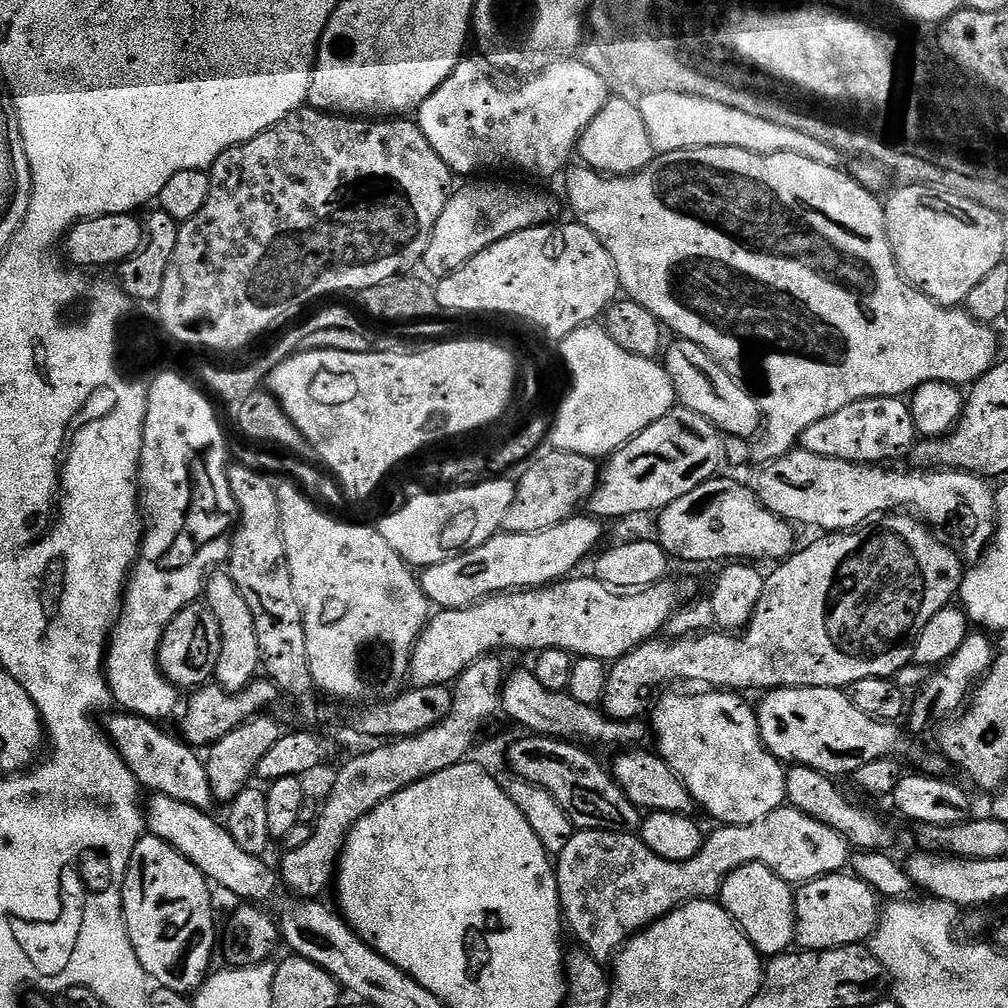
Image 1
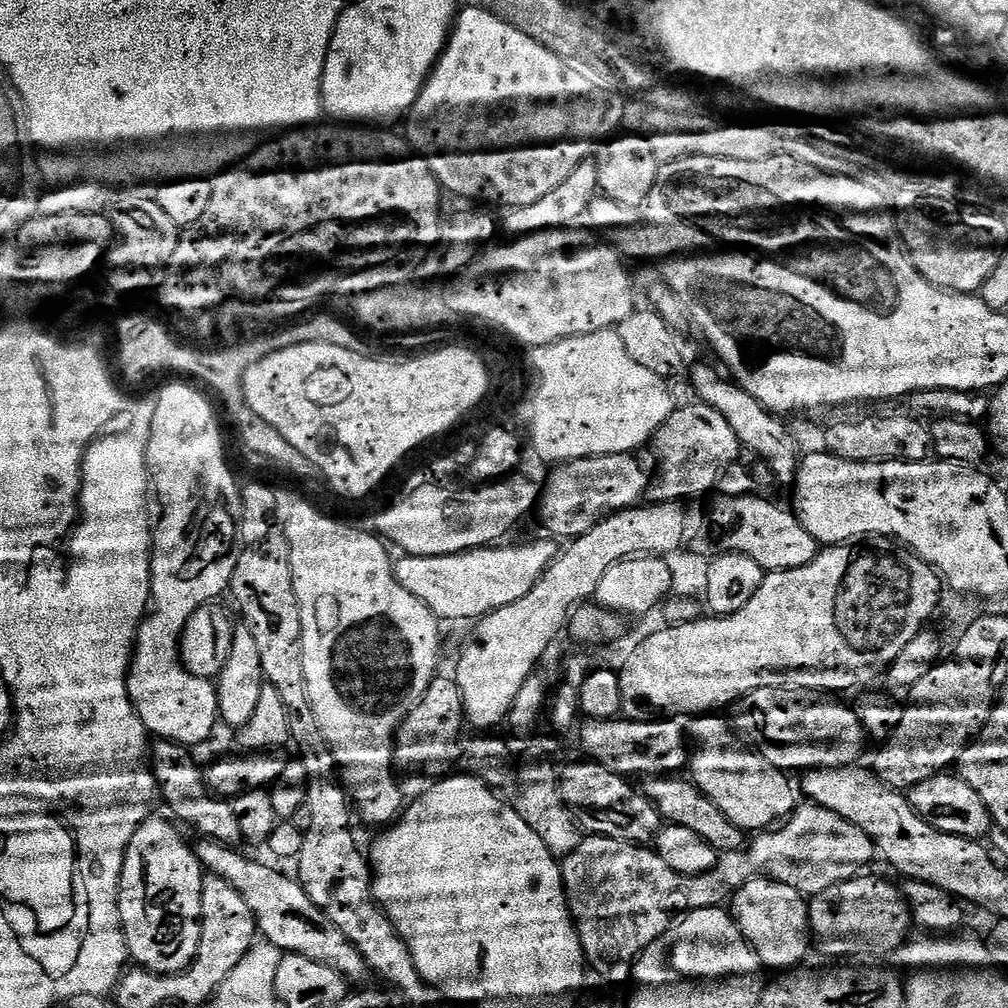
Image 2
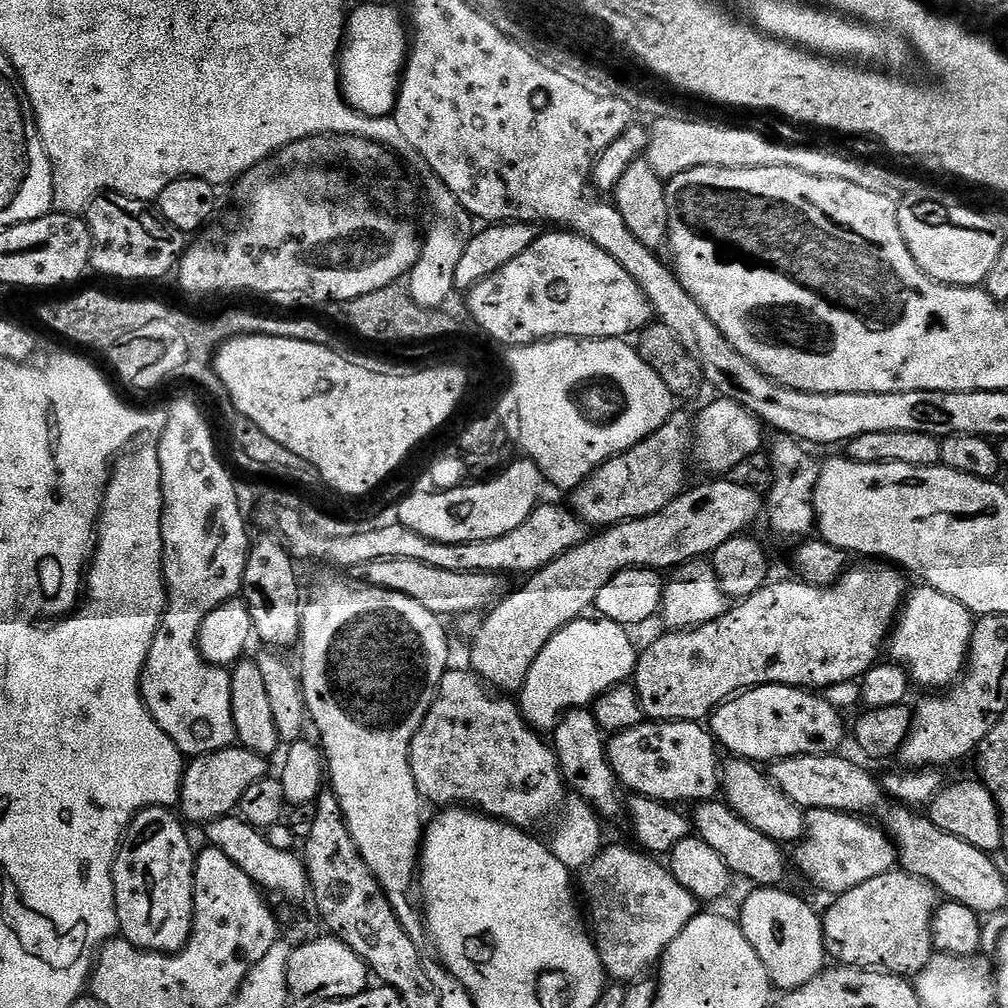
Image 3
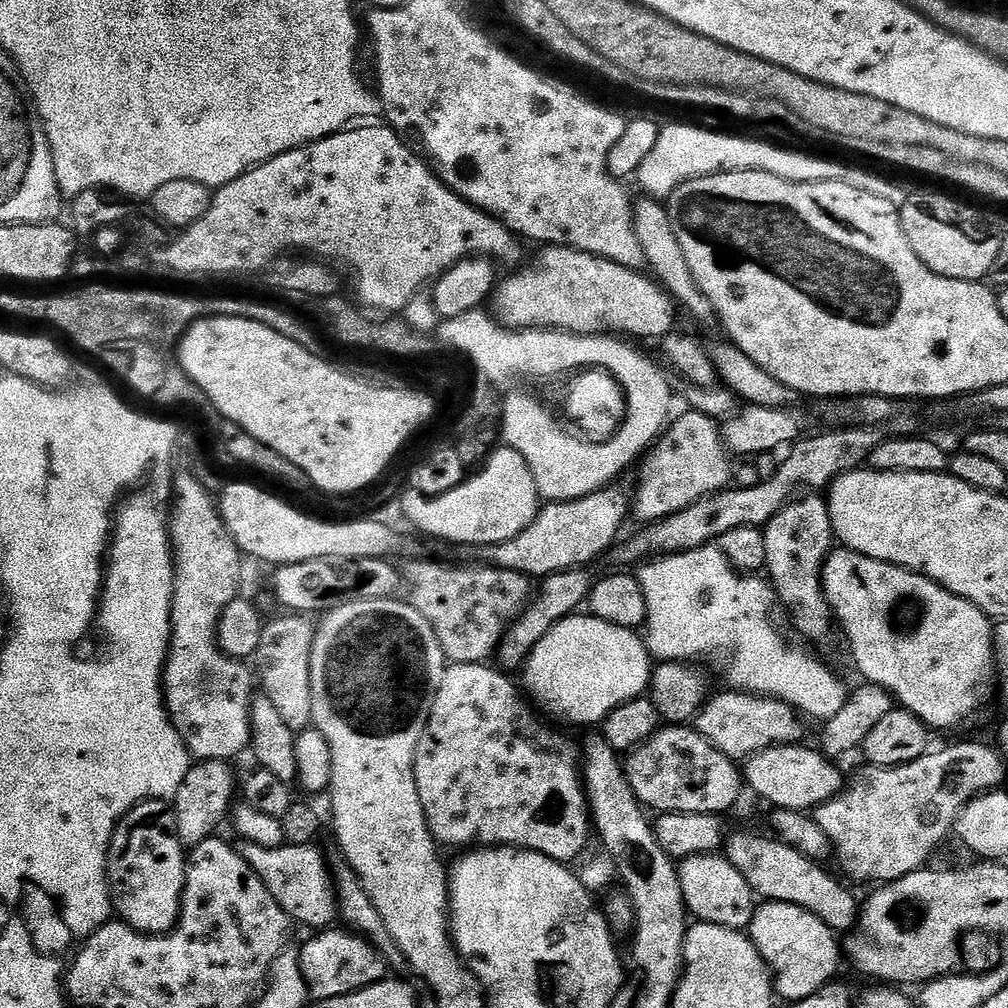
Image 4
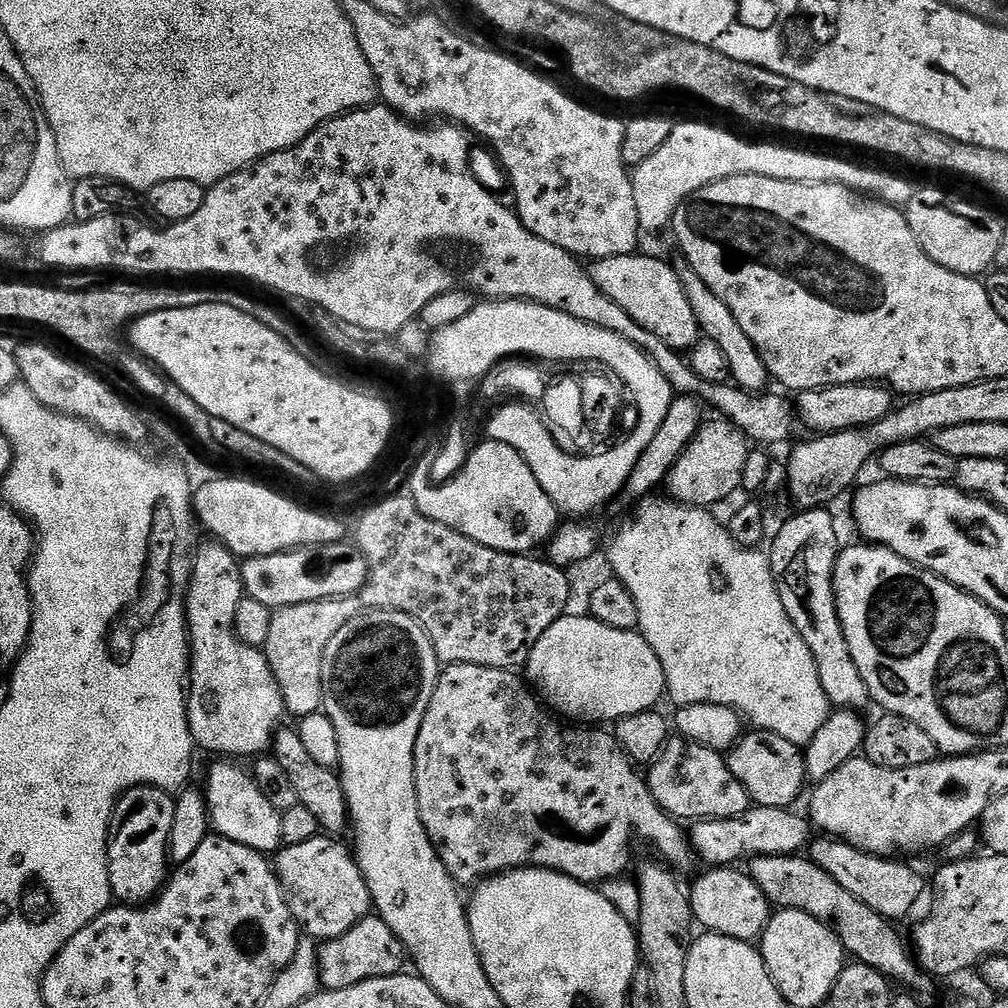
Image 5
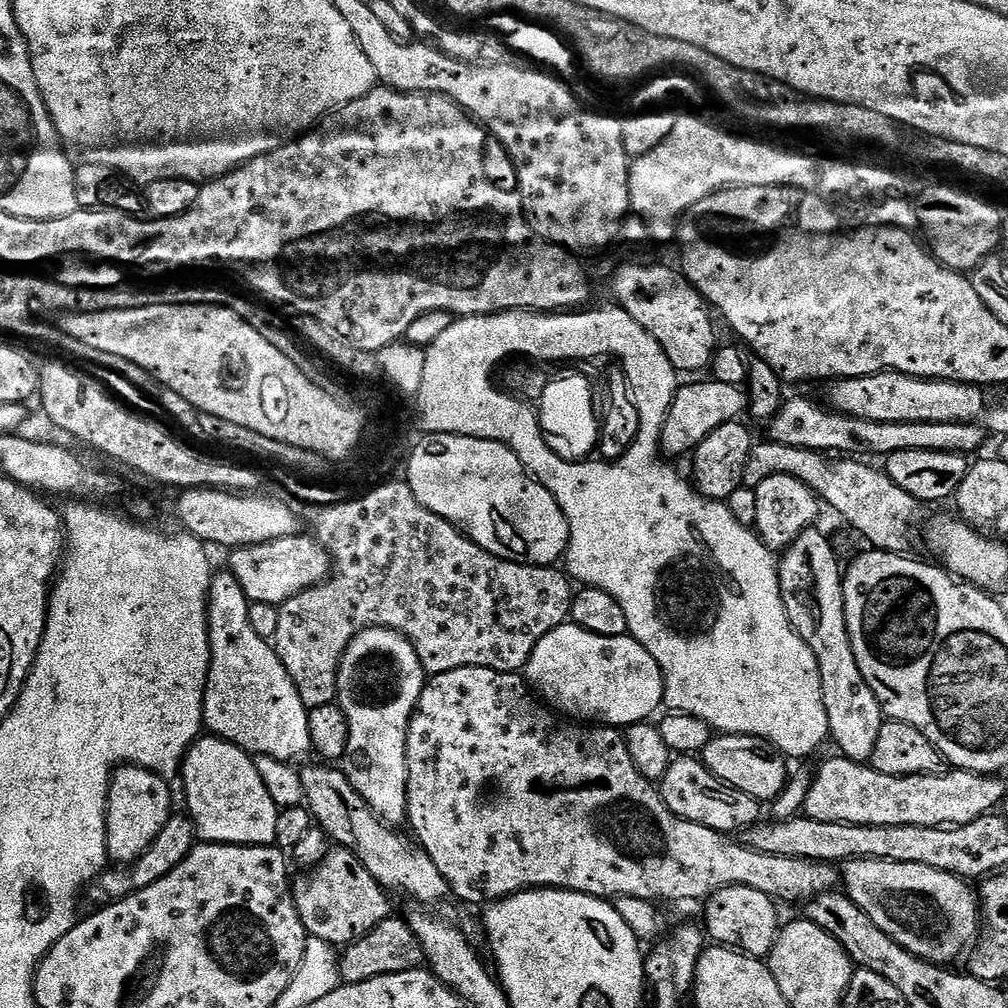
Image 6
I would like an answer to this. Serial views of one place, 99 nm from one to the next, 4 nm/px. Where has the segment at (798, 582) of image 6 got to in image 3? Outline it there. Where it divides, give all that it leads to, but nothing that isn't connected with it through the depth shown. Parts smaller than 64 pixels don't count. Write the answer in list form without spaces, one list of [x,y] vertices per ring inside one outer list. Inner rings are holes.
[[[776,434],[773,437],[767,449],[770,469],[772,468],[772,489],[768,496],[766,492],[766,516],[768,512],[768,524],[778,535],[799,541],[811,537],[816,528],[816,507],[812,505],[812,499],[816,493],[821,465],[818,460],[816,464],[815,458],[808,453],[811,451],[793,436]]]

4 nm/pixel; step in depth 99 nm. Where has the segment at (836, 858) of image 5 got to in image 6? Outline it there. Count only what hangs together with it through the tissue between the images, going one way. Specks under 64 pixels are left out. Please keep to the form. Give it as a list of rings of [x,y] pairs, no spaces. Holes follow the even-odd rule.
[[[874,858],[845,860],[839,873],[843,891],[863,912],[870,914],[870,922],[874,922],[878,930],[890,934],[898,946],[910,950],[910,954],[926,962],[941,966],[955,965],[952,963],[975,945],[982,931],[977,893],[969,881],[954,874],[934,870],[934,866],[922,866],[918,862],[890,862]]]

